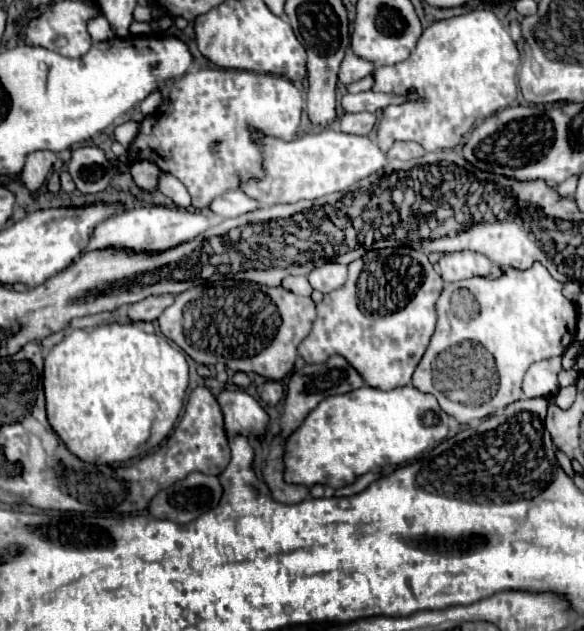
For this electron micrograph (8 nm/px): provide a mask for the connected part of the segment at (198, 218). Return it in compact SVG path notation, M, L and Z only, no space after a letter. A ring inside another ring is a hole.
M151 205L151 207L119 211L117 215L95 225L95 229L89 237L89 243L81 251L81 255L89 253L89 251L99 251L99 249L131 249L135 253L163 253L181 243L193 241L209 225L211 225L211 217L205 217L201 211L193 213L193 211L187 211L181 207Z

